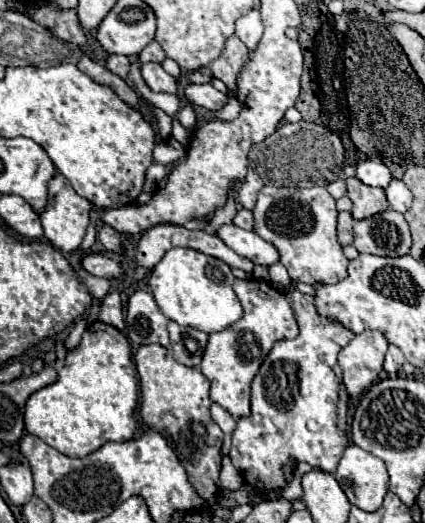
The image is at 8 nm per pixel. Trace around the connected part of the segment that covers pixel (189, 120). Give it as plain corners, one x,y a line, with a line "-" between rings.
185,105
179,113
177,113
177,119
187,127
187,129
191,129
193,125
195,125
195,119
197,119
197,115
195,115
195,109
191,107
191,105

